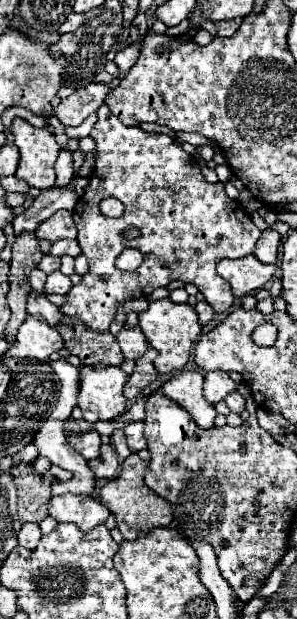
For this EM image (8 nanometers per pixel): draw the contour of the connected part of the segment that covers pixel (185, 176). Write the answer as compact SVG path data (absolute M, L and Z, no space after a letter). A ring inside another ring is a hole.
M107 105L97 109L97 123L89 137L95 141L95 167L93 173L89 175L89 187L85 189L85 195L73 209L73 221L79 231L77 241L83 255L89 259L89 271L83 275L83 281L79 285L71 287L71 291L65 295L67 301L59 307L59 311L67 317L83 321L85 327L91 331L107 333L111 321L117 315L117 305L123 305L131 299L147 297L157 287L165 287L175 279L197 285L197 289L205 295L205 301L215 309L215 313L227 311L235 299L231 295L229 283L217 275L215 265L225 257L239 259L251 255L257 239L261 237L261 231L255 227L255 223L247 221L249 215L243 211L243 207L239 209L239 203L227 197L221 181L209 183L205 179L197 179L203 175L195 159L187 155L169 135L147 133L139 125L125 127L109 111ZM107 197L117 197L125 205L123 217L109 219L99 211L99 203ZM131 227L139 229L139 237L125 239L123 233ZM125 247L133 247L143 253L143 265L133 273L119 271L115 267L115 259Z

